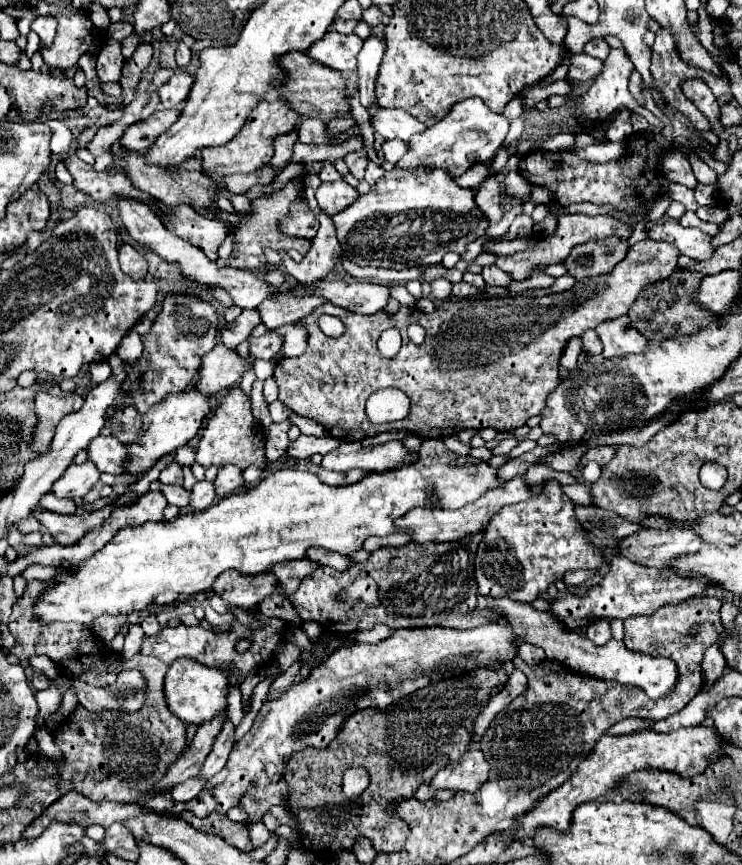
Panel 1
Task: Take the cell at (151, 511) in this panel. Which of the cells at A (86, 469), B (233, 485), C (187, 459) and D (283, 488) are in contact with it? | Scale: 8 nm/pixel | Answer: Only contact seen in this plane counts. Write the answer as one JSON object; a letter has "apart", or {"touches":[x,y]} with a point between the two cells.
{"A":"apart","B":"apart","C":"apart","D":{"touches":[141,523]}}

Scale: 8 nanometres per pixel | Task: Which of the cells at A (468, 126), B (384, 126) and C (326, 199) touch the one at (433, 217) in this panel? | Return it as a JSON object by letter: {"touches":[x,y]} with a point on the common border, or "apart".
{"A":{"touches":[427,169]},"B":"apart","C":{"touches":[347,207]}}

